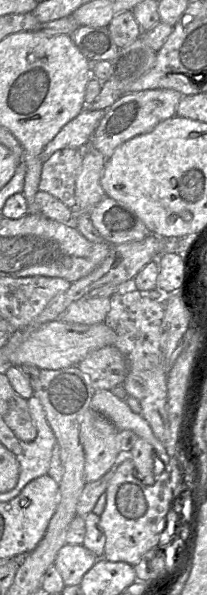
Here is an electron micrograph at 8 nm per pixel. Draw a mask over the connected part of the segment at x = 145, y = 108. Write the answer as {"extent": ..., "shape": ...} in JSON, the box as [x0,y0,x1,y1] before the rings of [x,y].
{"extent":[90,89,184,158],"shape":[[[150,89],[122,95],[113,105],[104,109],[105,115],[100,120],[90,137],[91,144],[104,157],[110,158],[115,149],[127,140],[151,131],[161,121],[176,115],[177,106],[184,96],[173,89]]]}

